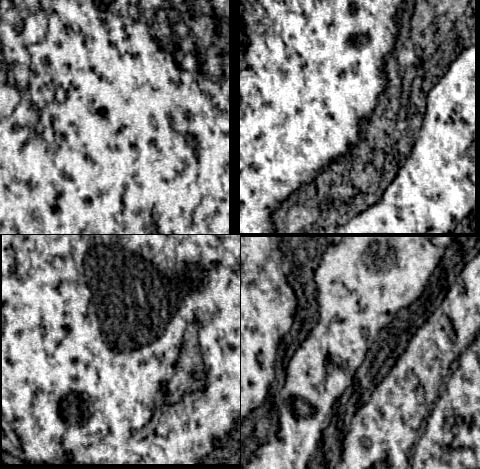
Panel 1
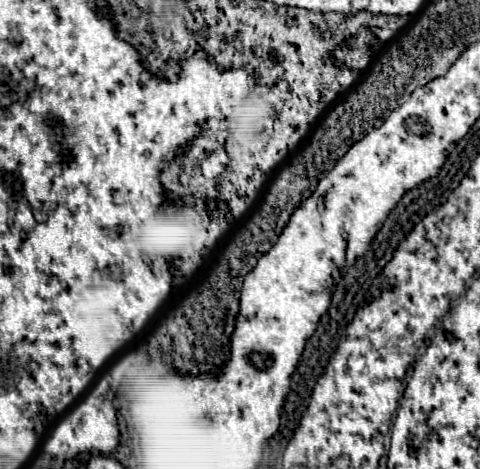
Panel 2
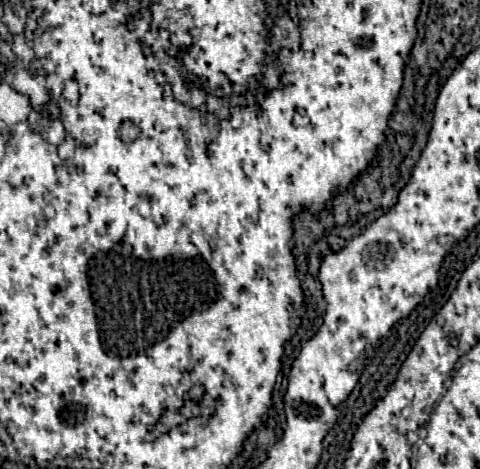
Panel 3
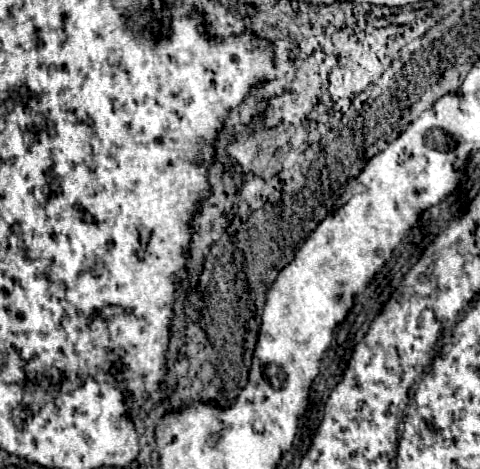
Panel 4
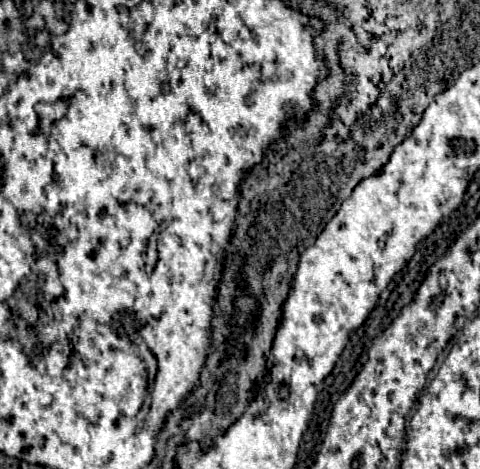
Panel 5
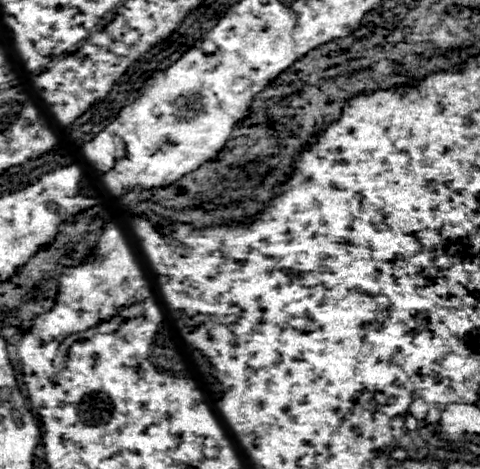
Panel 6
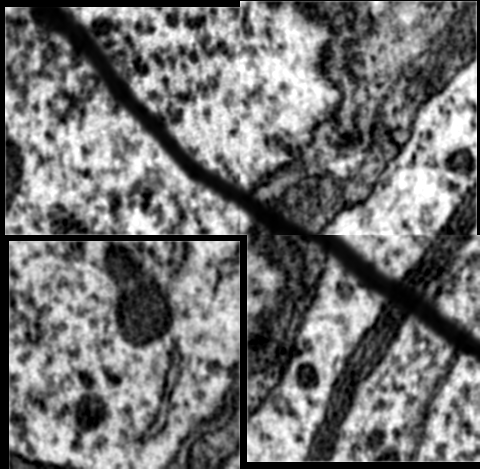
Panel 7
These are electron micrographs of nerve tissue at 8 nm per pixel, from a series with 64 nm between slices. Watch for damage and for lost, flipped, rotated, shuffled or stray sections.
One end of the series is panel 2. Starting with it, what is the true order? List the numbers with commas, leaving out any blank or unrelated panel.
2, 4, 5, 7, 6, 1, 3

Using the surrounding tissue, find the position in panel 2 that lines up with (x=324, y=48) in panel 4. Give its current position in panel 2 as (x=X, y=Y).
(x=334, y=56)

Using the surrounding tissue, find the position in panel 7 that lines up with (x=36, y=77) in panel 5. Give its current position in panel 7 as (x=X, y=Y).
(x=60, y=61)

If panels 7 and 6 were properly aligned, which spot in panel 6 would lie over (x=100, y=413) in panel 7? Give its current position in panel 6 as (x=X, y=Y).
(x=93, y=398)

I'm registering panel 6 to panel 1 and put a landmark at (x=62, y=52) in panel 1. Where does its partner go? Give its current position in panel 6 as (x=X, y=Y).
(x=424, y=388)

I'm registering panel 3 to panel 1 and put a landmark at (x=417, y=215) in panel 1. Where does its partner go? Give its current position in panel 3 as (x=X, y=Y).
(x=423, y=217)

